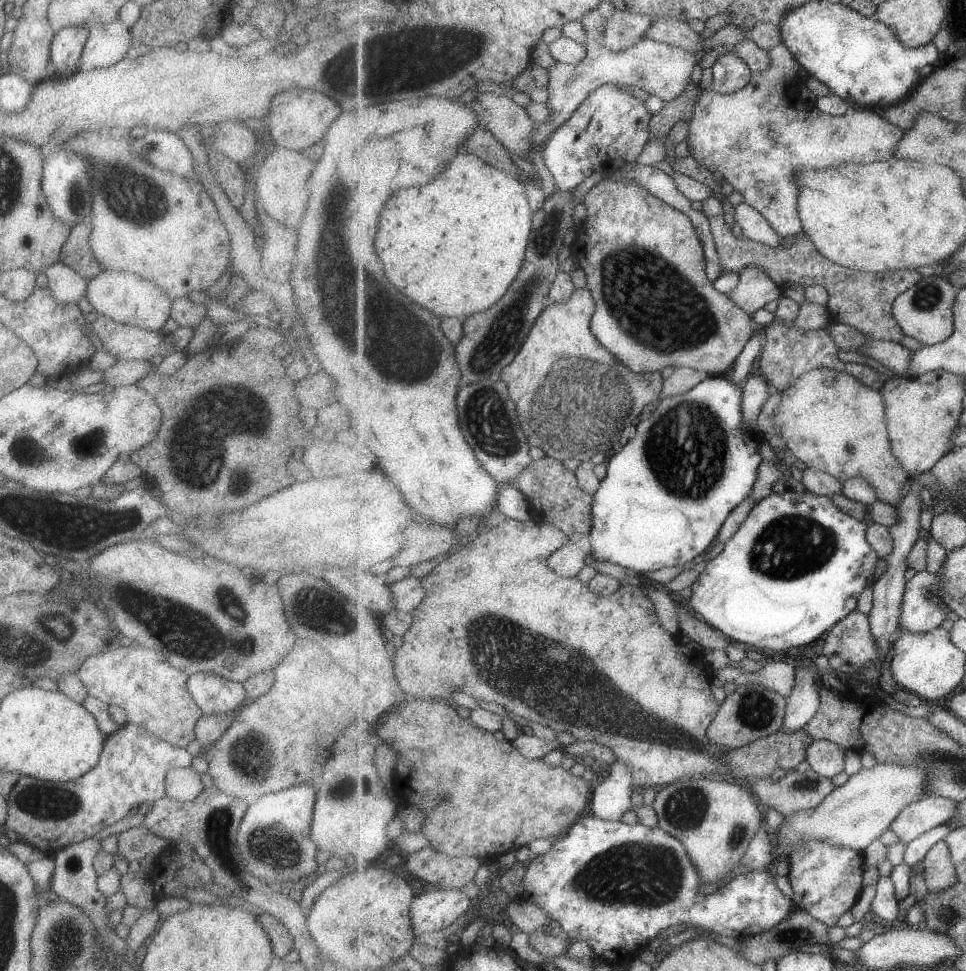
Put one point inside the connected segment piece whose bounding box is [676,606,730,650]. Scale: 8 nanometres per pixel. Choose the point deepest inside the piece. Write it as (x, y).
(698, 629)

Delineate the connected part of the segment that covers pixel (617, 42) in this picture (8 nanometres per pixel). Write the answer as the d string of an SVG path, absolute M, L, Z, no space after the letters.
M618 9L602 27L603 44L615 51L625 51L646 39L656 17Z

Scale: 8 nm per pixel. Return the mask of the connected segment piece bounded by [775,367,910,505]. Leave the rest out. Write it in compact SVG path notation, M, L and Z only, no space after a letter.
M833 368L810 371L797 380L795 385L782 391L783 401L776 413L776 426L788 441L788 450L807 465L807 468L827 472L843 484L856 477L867 478L879 492L882 501L896 505L904 498L904 484L910 480L909 472L898 460L892 442L887 406L881 391L874 391L862 380Z

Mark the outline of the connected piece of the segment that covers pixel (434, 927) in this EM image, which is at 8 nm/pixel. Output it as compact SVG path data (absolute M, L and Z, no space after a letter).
M442 889L422 893L412 907L415 933L441 931L454 924L475 904L461 889Z

